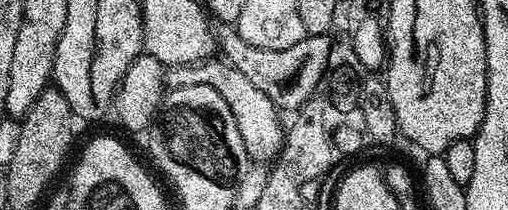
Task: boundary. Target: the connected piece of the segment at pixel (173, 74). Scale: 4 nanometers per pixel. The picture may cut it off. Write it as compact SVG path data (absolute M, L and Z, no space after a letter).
M202 59L197 63L176 65L166 69L166 85L177 86L179 83L197 83L212 87L228 103L228 111L232 111L232 119L236 119L236 128L240 130L240 139L244 139L244 147L248 151L251 162L270 163L282 150L284 140L284 121L281 121L280 110L274 105L272 99L268 99L236 67L227 65L225 60L210 61L214 59Z

